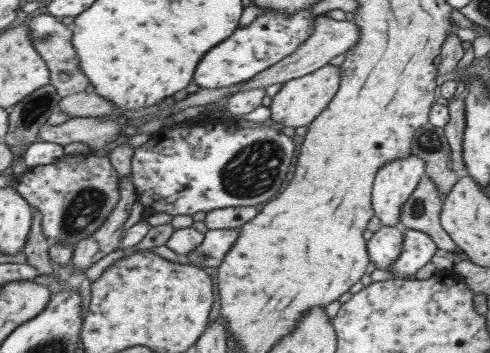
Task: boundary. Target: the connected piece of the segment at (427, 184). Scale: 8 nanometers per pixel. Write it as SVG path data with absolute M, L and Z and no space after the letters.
M423 176L401 206L398 226L403 230L414 229L428 235L438 250L454 258L458 248L439 225L441 201L435 184L428 177Z

